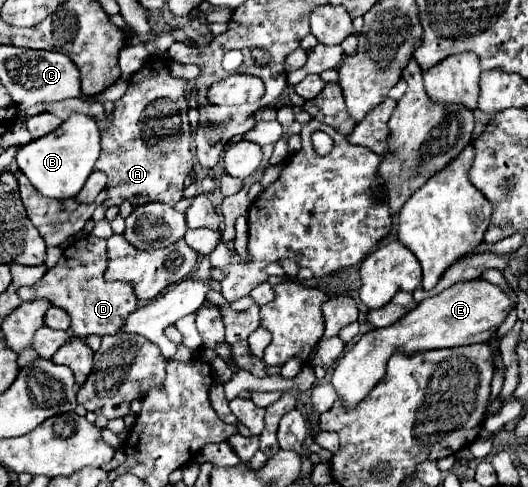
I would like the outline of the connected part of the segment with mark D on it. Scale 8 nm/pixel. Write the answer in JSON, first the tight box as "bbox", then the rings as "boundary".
{"bbox":[18,234,138,336],"boundary":[[[88,234],[86,246],[84,248],[68,248],[64,250],[62,258],[56,262],[54,268],[50,268],[42,280],[38,280],[32,286],[18,288],[18,296],[22,300],[36,300],[36,298],[46,298],[52,306],[58,306],[68,312],[70,316],[70,330],[76,336],[106,336],[106,334],[116,334],[120,326],[124,324],[126,316],[138,308],[138,298],[132,290],[132,284],[128,282],[118,282],[118,284],[108,284],[104,280],[104,272],[108,266],[108,256],[106,256],[106,240],[96,238]]]}

